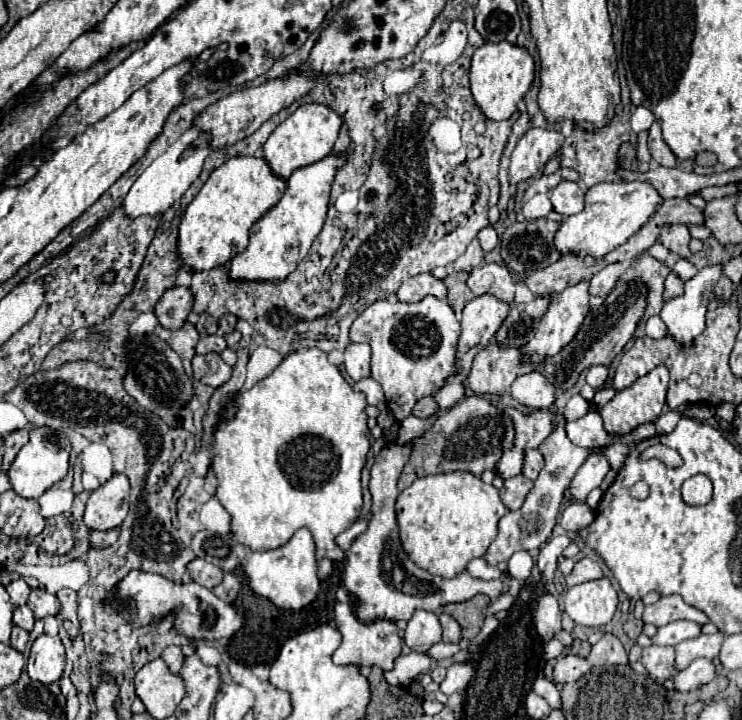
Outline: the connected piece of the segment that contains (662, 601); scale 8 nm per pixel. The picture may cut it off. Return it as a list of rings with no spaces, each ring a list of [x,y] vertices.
[[[666,595],[666,597],[660,597],[654,605],[646,605],[642,619],[644,623],[654,623],[656,627],[668,625],[678,619],[688,619],[698,625],[708,623],[708,617],[704,615],[704,611],[684,603],[680,595]]]

